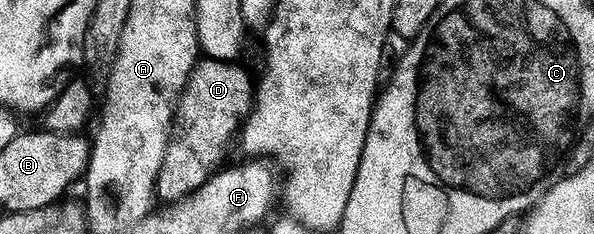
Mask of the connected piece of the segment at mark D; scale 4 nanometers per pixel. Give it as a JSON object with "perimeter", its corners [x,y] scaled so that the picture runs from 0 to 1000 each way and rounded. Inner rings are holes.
{"perimeter":[[[343,248],[320,316],[316,363],[296,440],[279,658],[273,658],[273,709],[263,765],[264,859],[276,855],[278,876],[295,872],[332,821],[379,697],[382,615],[389,598],[392,611],[428,440],[428,342],[401,278],[387,256]]]}

